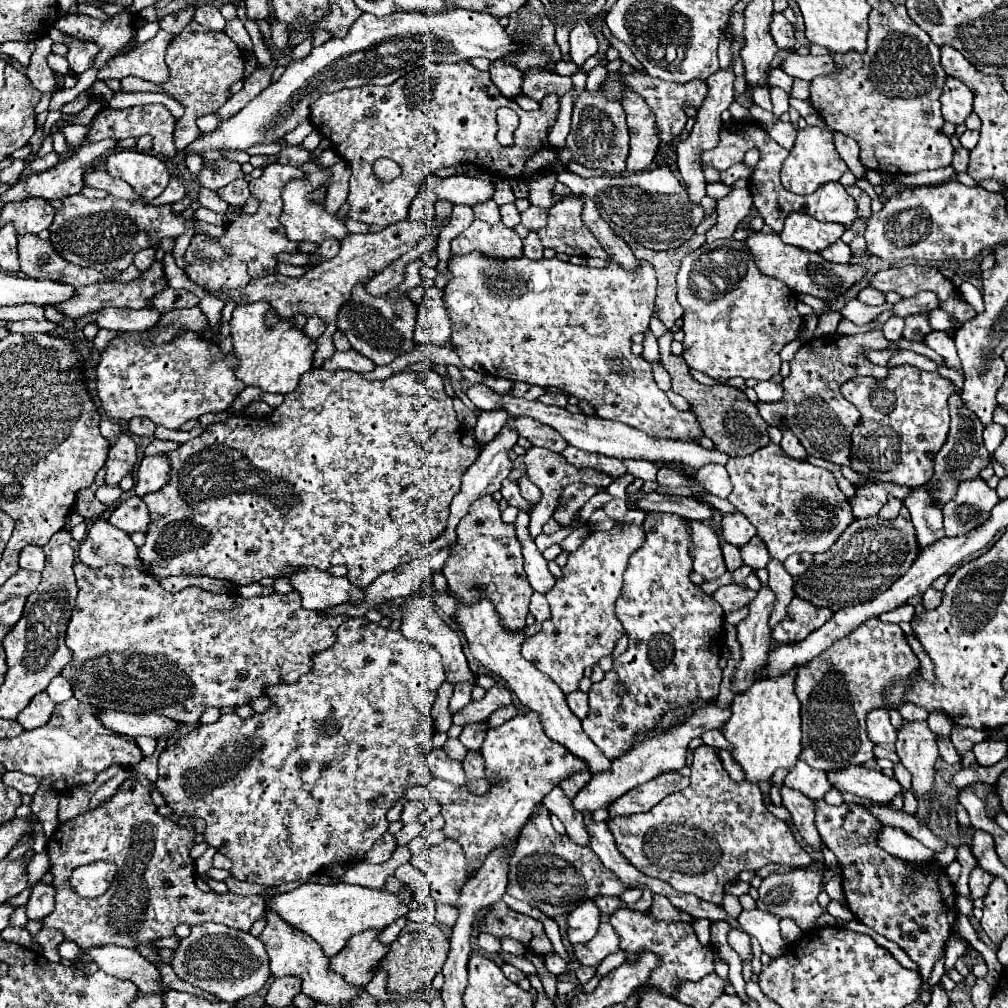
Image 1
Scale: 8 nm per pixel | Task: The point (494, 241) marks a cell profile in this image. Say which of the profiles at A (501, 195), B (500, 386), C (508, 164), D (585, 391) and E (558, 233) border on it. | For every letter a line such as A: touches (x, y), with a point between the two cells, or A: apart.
A: apart
B: apart
C: apart
D: touches (487, 255)
E: apart

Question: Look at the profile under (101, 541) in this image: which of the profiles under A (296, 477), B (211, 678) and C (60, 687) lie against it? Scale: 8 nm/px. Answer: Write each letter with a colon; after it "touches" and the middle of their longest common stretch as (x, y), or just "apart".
A: touches (138, 557)
B: touches (108, 565)
C: apart

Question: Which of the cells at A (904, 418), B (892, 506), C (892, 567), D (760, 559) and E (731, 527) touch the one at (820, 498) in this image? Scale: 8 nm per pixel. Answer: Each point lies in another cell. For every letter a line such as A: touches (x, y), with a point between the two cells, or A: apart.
A: apart
B: apart
C: touches (835, 540)
D: touches (764, 545)
E: touches (748, 520)

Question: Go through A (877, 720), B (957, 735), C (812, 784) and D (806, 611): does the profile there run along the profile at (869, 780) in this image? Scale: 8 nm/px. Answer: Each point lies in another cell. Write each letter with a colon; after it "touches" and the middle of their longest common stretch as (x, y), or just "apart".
A: apart
B: apart
C: touches (828, 780)
D: apart

